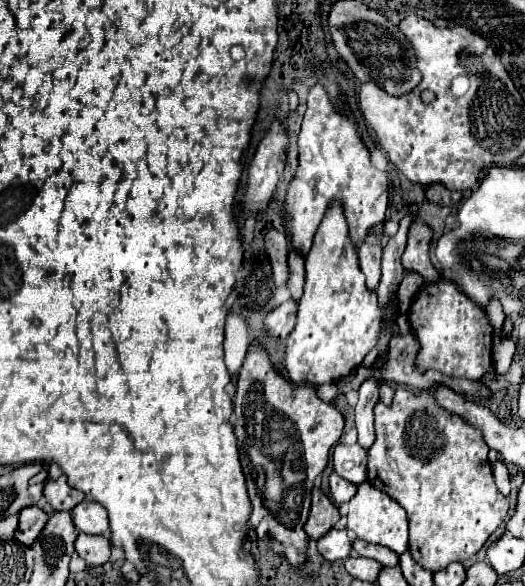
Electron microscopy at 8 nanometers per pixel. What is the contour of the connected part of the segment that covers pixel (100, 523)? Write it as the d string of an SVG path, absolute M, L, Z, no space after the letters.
M83 501L73 507L73 521L79 533L101 535L109 529L109 517L105 507L95 501Z

